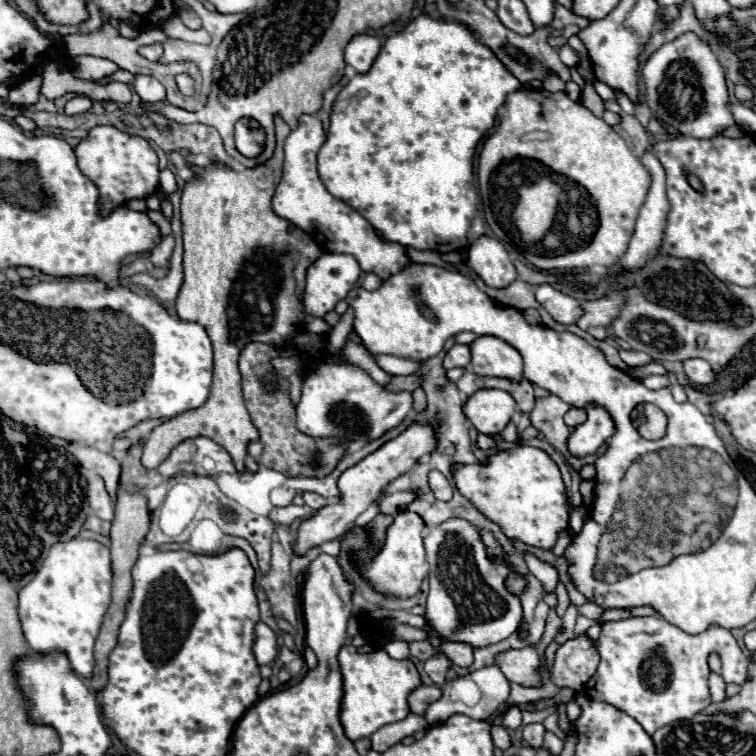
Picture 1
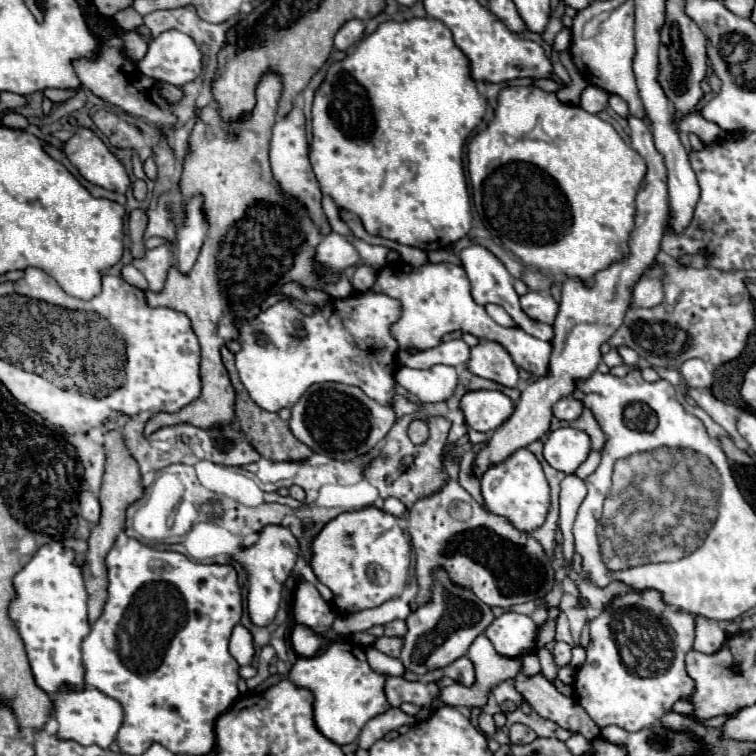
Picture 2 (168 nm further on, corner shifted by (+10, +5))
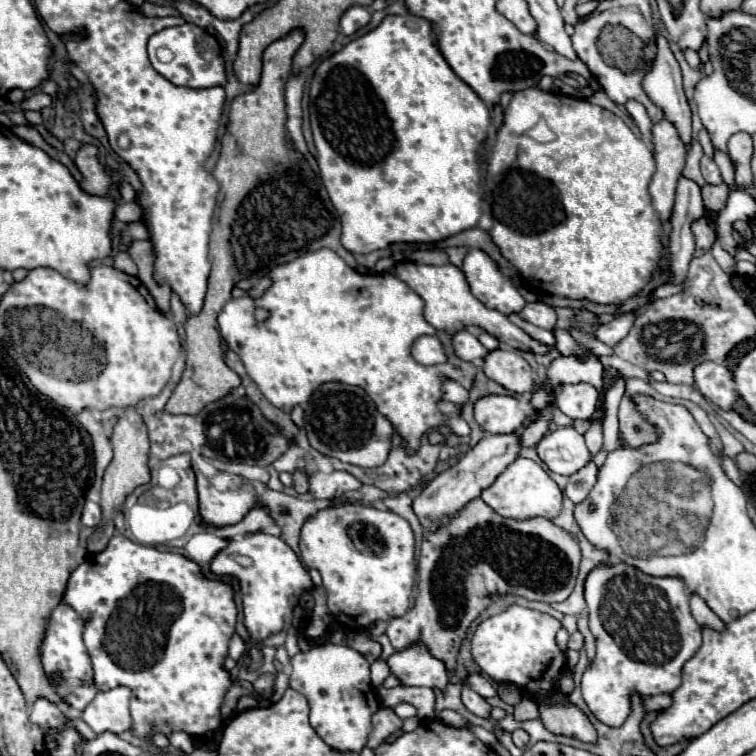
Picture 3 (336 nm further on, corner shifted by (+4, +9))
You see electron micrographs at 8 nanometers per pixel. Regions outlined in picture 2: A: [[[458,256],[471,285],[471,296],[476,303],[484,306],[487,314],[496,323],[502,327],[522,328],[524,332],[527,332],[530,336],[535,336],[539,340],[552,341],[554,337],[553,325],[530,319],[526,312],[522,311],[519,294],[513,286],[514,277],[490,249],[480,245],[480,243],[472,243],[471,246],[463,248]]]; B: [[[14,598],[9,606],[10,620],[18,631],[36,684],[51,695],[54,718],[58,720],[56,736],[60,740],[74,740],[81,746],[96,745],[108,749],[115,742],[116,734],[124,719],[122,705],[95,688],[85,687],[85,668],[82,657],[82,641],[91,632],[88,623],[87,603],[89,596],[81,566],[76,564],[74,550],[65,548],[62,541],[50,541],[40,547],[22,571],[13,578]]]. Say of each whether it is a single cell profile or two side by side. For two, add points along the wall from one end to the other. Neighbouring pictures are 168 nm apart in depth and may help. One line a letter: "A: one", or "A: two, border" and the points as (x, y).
A: two, border (483, 305), (488, 302), (497, 303), (516, 326)
B: two, border (84, 687), (74, 689), (69, 688), (63, 683), (51, 695)

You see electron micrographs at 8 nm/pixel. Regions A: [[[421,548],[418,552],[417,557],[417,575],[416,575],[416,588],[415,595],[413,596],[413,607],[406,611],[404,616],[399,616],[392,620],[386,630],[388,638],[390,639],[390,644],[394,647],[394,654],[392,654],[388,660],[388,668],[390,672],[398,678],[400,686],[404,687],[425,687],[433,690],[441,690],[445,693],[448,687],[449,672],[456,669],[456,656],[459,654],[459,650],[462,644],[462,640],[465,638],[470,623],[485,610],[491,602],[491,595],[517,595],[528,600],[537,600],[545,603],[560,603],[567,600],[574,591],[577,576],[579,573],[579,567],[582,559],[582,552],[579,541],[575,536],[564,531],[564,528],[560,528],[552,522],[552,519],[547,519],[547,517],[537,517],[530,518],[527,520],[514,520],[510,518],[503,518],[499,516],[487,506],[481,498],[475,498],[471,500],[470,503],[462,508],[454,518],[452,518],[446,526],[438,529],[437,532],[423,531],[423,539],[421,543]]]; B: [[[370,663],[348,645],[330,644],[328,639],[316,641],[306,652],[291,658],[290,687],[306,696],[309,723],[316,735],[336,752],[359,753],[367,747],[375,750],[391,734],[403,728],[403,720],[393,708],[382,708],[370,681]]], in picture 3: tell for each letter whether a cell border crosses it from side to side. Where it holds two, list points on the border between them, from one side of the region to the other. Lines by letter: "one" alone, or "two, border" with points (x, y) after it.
A: two, border (395, 651), (420, 642), (431, 655), (443, 663), (448, 672)
B: two, border (381, 707), (370, 720), (371, 730), (366, 740), (367, 746)

